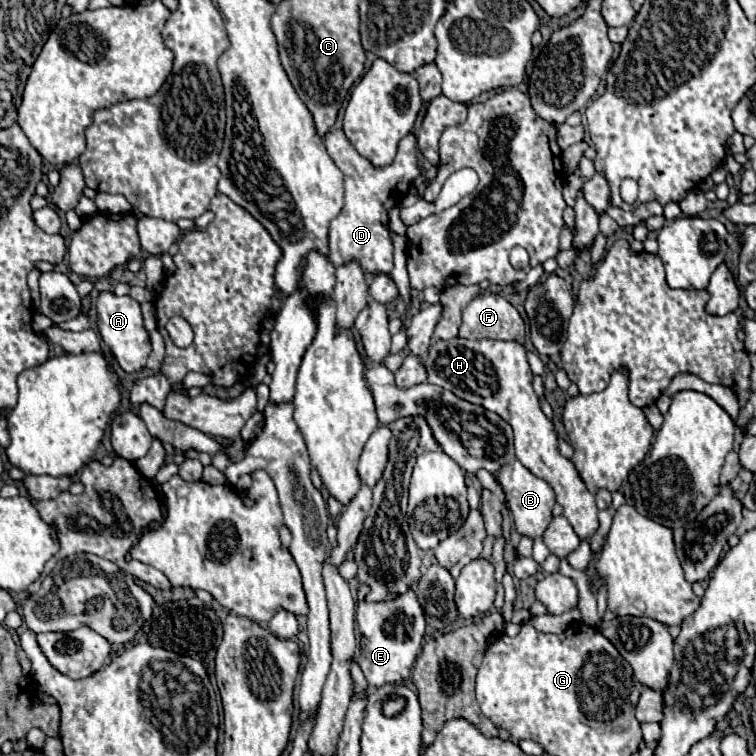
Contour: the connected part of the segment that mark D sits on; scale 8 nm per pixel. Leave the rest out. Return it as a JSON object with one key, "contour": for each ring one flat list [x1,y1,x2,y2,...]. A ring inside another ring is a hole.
{"contour":[[330,130,324,138,326,150,344,172,344,208,330,222,330,260,334,266,348,264,356,260,364,274,390,274,392,272,392,240,388,232,388,210,396,206,410,190,416,176,420,176,416,162,416,136,406,134,400,144,392,164,376,168,370,160,358,154,352,142,342,130]]}

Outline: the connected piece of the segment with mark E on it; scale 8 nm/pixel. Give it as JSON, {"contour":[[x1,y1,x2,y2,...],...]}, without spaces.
{"contour":[[414,586,408,588,404,596,396,596,396,600,384,602,384,604,370,604,364,602,368,588,358,588,358,614,356,622,360,628,360,656,358,664,370,684,370,688,378,688,384,684,404,682,410,676,412,664,416,660,416,654,422,648,422,636,424,636,424,614,416,600]]}

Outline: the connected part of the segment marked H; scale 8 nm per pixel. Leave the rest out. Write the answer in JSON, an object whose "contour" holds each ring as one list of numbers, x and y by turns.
{"contour":[[436,340,428,348,424,360,428,382,444,390,450,390,458,398,484,406,490,412,502,416,514,428,516,458,538,478,544,478,556,492,558,504,564,508,564,516,572,524,580,540,590,540,598,530,598,508,594,494,588,492,580,480,574,464,564,458,556,448,554,424,540,410,540,402,532,388,532,372,526,360,526,348,514,340]]}

